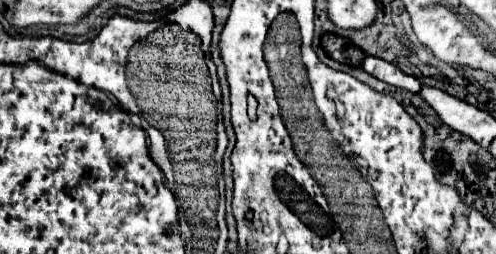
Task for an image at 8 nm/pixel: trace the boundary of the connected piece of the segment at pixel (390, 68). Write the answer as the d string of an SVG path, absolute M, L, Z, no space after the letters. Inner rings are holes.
M367 56L363 60L363 70L369 72L369 74L373 74L375 78L379 78L379 80L395 86L395 88L403 88L403 90L413 92L413 94L417 94L419 88L421 88L421 82L417 78L413 78L409 74L403 74L397 66L389 64L385 60L379 60L375 56Z

